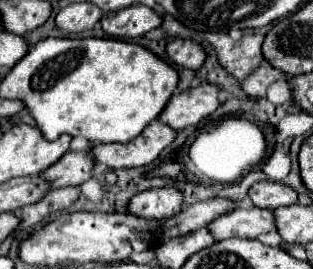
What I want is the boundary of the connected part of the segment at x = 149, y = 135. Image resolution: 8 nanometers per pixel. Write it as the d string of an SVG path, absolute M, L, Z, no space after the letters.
M157 118L143 130L139 138L127 144L97 144L93 148L93 158L109 168L147 166L161 154L161 150L171 146L175 138L177 130Z

